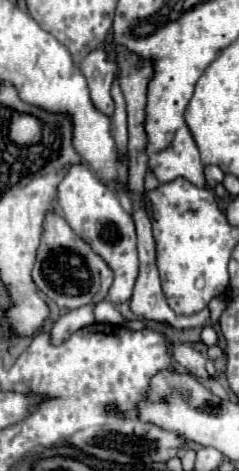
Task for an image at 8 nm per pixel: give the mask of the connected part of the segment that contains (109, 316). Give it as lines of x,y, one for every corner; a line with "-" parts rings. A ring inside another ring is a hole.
101,301
95,305
94,316
99,323
113,323
113,325
119,325
123,323
125,319
121,317
121,313
117,309
113,309
113,305
109,301

